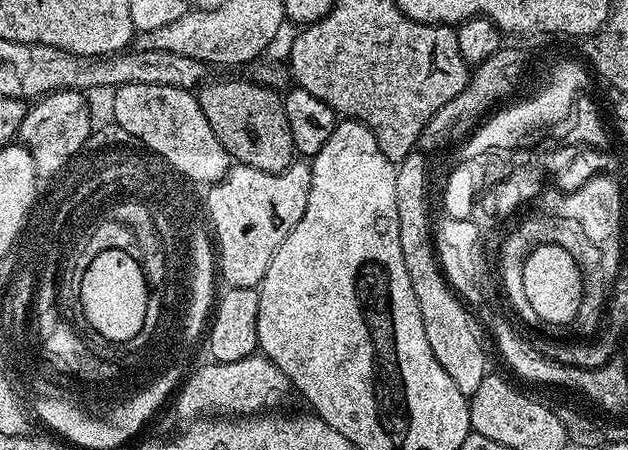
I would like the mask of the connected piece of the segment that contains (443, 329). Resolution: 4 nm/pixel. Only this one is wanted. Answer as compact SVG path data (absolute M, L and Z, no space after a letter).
M412 153L398 164L395 169L397 181L397 229L401 233L401 257L405 257L405 269L409 269L409 281L413 281L413 297L417 297L417 309L421 309L421 321L425 325L425 337L429 337L429 349L433 349L433 357L441 361L441 369L453 377L457 389L470 397L481 385L481 381L489 373L487 367L487 351L483 348L483 331L479 323L470 315L468 304L455 294L455 288L447 281L447 276L440 266L433 242L433 220L431 211L427 208L427 163L419 156Z

